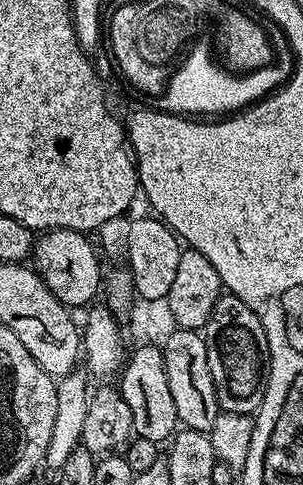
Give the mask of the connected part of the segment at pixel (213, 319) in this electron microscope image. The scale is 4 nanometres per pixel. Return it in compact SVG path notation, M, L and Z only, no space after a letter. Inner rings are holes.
M226 292L219 298L212 316L206 322L204 337L219 411L253 415L264 400L270 379L270 349L261 318L252 312L252 308L248 308L248 304L244 304L244 300Z

